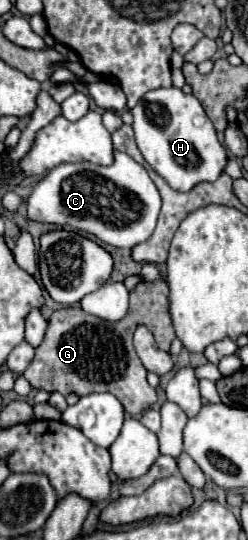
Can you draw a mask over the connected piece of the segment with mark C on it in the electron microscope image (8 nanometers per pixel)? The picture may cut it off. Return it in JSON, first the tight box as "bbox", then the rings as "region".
{"bbox":[27,151,161,249],"region":[[[115,151],[115,161],[107,167],[95,165],[95,163],[63,163],[55,169],[51,169],[33,189],[33,193],[27,199],[27,215],[33,221],[45,221],[55,223],[57,227],[65,227],[69,231],[89,231],[97,235],[103,243],[133,249],[135,245],[147,241],[151,233],[155,231],[155,223],[161,211],[161,195],[151,181],[149,173],[143,165],[139,165],[133,157],[127,153]]]}

